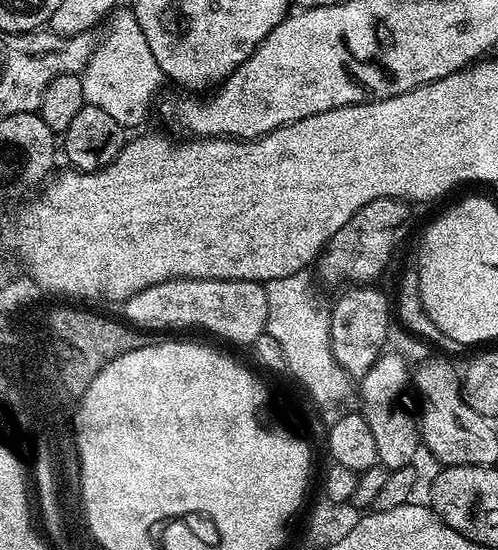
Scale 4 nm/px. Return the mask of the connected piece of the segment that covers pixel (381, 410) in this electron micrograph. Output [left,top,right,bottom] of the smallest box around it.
[358,351,422,471]

